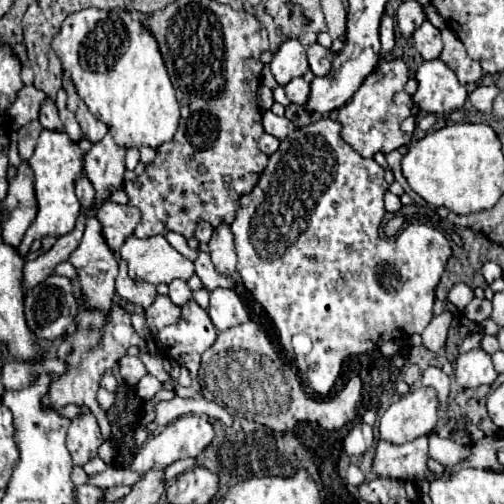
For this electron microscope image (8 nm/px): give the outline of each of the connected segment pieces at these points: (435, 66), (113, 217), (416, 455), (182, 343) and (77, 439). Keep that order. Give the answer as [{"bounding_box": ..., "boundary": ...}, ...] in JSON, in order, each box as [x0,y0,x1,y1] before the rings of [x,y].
[{"bounding_box":[413,60,465,114],"boundary":[[[441,60],[423,62],[417,70],[417,92],[413,104],[427,114],[449,114],[465,104],[465,88]]]},{"bounding_box":[97,202,141,254],"boundary":[[[105,202],[99,210],[97,210],[97,218],[103,224],[103,236],[109,244],[109,248],[119,254],[119,248],[123,246],[123,242],[135,232],[139,220],[141,220],[141,212],[135,206],[121,206],[115,202]]]},{"bounding_box":[373,436,449,480],"boundary":[[[419,436],[405,444],[391,444],[385,440],[377,442],[373,470],[379,476],[403,478],[415,476],[417,480],[447,480],[449,474],[429,474],[427,470],[427,436]]]},{"bounding_box":[159,300,215,378],"boundary":[[[189,300],[181,308],[179,322],[163,328],[159,340],[167,346],[167,356],[181,366],[187,366],[191,376],[197,378],[201,354],[215,342],[215,326],[195,300]]]},{"bounding_box":[67,408,103,466],"boundary":[[[85,408],[87,414],[83,418],[73,418],[67,432],[67,450],[71,452],[75,466],[85,466],[89,460],[97,456],[99,446],[103,444],[99,426],[95,416]]]}]

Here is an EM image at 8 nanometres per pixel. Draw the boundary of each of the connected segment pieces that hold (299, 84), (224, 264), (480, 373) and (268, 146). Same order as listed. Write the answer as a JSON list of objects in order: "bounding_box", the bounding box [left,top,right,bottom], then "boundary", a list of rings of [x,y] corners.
[{"bounding_box":[285,78,311,106],"boundary":[[[293,78],[287,86],[285,86],[285,92],[289,96],[289,100],[297,106],[305,106],[307,100],[309,100],[309,94],[311,94],[311,88],[309,84],[303,80],[303,78]]]},{"bounding_box":[209,222,237,276],"boundary":[[[221,222],[215,230],[213,236],[209,240],[209,254],[211,260],[215,264],[215,268],[227,276],[231,276],[235,272],[235,264],[237,264],[237,256],[235,256],[235,244],[233,244],[233,232],[231,232],[231,224]]]},{"bounding_box":[455,348,497,388],"boundary":[[[473,348],[455,360],[455,380],[461,388],[479,388],[483,384],[491,386],[497,378],[493,370],[491,356],[481,348]]]},{"bounding_box":[259,134,279,156],"boundary":[[[263,134],[263,136],[259,138],[259,148],[269,156],[269,154],[277,152],[277,148],[279,148],[279,140],[277,140],[275,136],[271,136],[271,134]]]}]

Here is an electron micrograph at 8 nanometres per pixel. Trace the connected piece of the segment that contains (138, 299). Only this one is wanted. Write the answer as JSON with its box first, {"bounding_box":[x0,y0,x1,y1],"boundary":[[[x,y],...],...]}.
{"bounding_box":[115,260,157,310],"boundary":[[[119,260],[119,274],[115,280],[115,290],[123,300],[143,310],[147,310],[147,306],[151,306],[157,298],[155,286],[151,286],[149,282],[135,282],[127,276],[127,264],[123,260]]]}

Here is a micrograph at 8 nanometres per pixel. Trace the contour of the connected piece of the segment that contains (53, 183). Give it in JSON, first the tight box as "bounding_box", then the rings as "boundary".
{"bounding_box":[21,130,83,250],"boundary":[[[43,130],[29,164],[35,174],[37,216],[35,216],[33,224],[29,226],[29,230],[25,232],[25,238],[21,242],[23,250],[27,250],[35,240],[41,240],[45,236],[59,238],[59,236],[69,234],[75,228],[75,220],[77,220],[77,214],[81,208],[73,186],[75,186],[75,178],[79,178],[79,174],[83,174],[83,158],[81,158],[79,146],[73,144],[67,134]]]}

